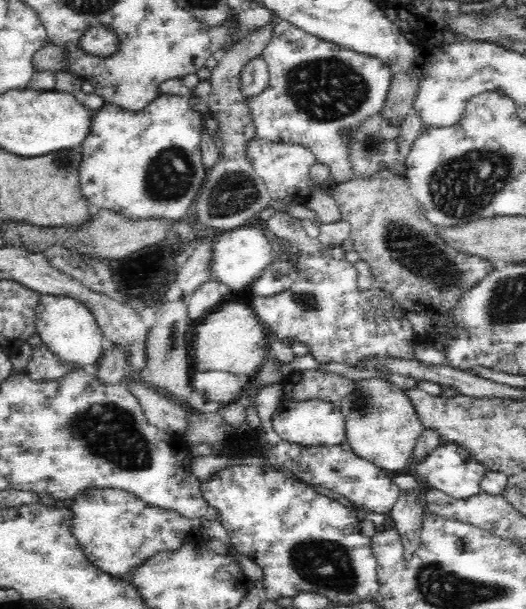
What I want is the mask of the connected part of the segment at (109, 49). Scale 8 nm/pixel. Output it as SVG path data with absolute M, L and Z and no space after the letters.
M94 21L79 34L77 45L87 55L108 58L120 52L122 37L112 23Z

